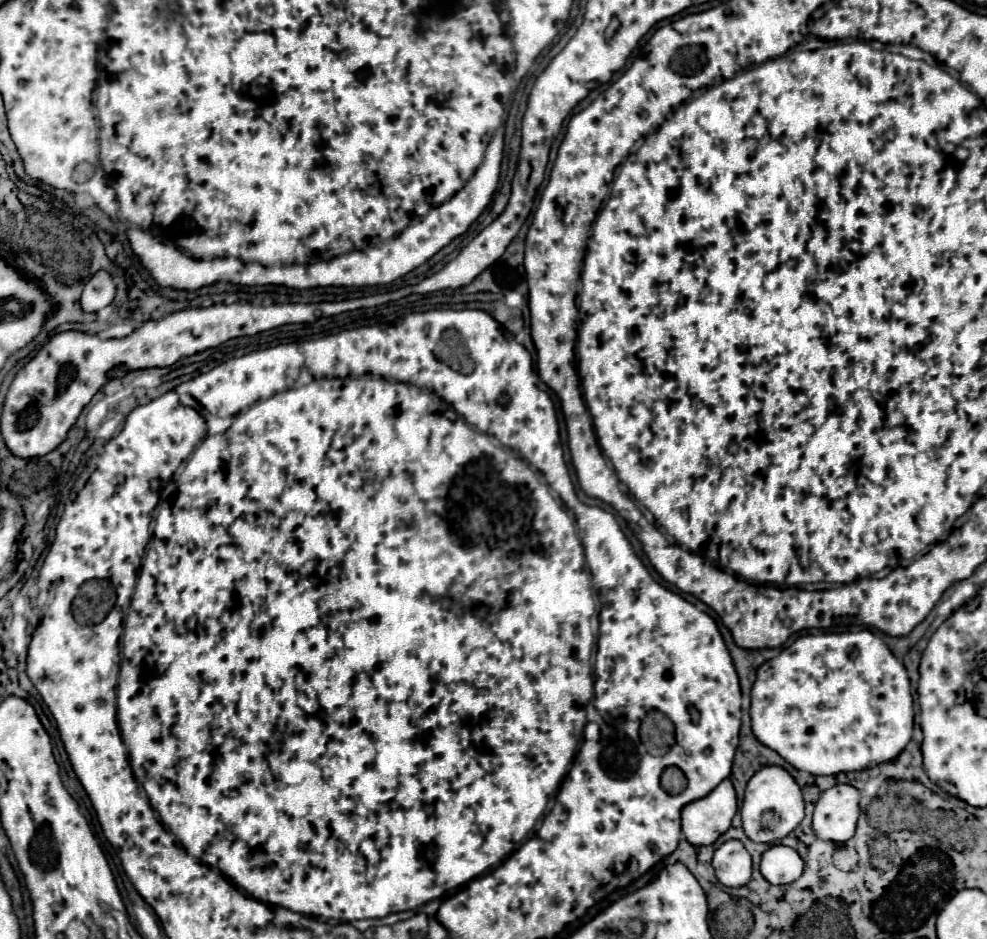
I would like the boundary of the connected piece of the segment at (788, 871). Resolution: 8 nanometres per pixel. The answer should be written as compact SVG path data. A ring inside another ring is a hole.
M772 845L762 853L760 871L764 879L772 885L786 885L802 875L804 861L800 855L786 845Z

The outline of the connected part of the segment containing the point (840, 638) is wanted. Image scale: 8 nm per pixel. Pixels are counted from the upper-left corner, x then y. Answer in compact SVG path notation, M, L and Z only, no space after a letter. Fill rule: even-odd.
M846 631L842 633L824 633L824 635L804 635L798 637L788 649L780 653L780 657L770 659L758 669L756 683L752 685L752 729L758 741L764 745L770 745L770 749L778 751L790 765L794 765L800 771L812 773L812 775L834 775L840 771L860 771L884 761L892 761L910 741L912 737L912 725L914 725L914 709L912 709L912 695L910 695L910 679L900 659L892 655L892 651L870 631Z

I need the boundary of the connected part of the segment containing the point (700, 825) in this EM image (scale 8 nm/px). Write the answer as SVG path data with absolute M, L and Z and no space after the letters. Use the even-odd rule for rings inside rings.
M724 779L706 797L696 799L682 809L682 835L692 845L712 845L728 831L736 809L736 791L732 781Z

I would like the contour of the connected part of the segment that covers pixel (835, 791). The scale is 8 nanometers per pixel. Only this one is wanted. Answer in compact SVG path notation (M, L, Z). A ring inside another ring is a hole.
M840 783L824 791L814 809L814 831L824 841L844 843L856 831L860 793L848 783Z

